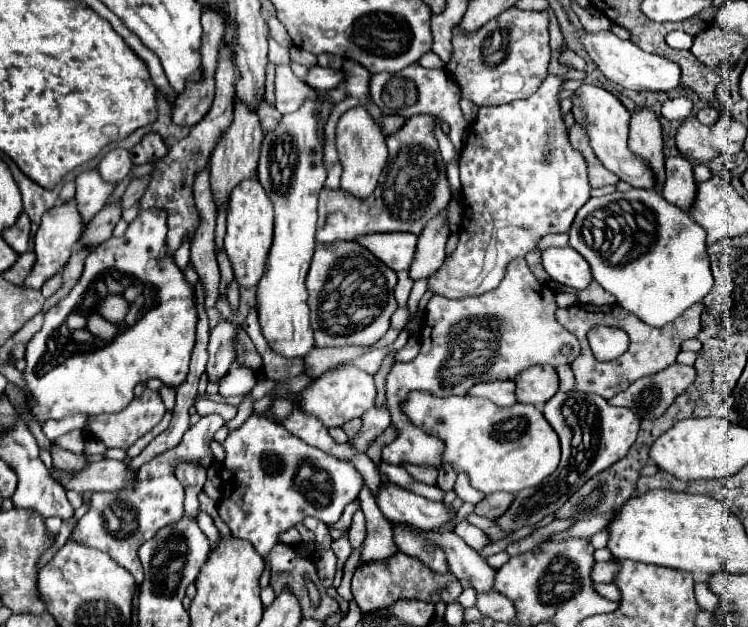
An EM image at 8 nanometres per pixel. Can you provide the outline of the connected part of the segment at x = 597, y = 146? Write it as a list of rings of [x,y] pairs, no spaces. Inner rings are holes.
[[[583,84],[579,90],[575,90],[573,102],[575,102],[575,108],[583,106],[583,112],[585,112],[583,126],[589,134],[591,148],[601,160],[601,164],[609,172],[617,174],[619,180],[631,184],[633,188],[643,188],[643,190],[655,188],[655,174],[649,162],[645,162],[639,154],[633,154],[627,148],[627,114],[629,114],[627,108],[611,92],[597,86],[589,86],[589,84]]]

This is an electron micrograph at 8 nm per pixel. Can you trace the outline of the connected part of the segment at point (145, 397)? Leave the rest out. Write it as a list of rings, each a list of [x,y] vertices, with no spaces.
[[[145,388],[143,394],[135,396],[125,410],[117,414],[91,416],[87,422],[87,430],[107,448],[127,450],[129,446],[133,446],[135,440],[139,440],[155,424],[159,424],[163,416],[165,406],[159,392]]]

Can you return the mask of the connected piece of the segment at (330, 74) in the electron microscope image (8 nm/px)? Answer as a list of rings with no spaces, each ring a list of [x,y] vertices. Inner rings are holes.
[[[313,66],[313,68],[309,68],[309,74],[307,74],[305,82],[309,86],[313,86],[317,92],[329,92],[329,90],[345,84],[345,78],[347,78],[345,70]]]

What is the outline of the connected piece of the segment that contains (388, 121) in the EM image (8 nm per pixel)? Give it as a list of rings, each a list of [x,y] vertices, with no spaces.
[[[383,115],[383,134],[389,136],[405,124],[405,118],[399,115]]]

